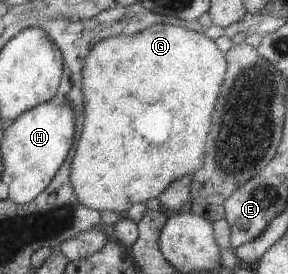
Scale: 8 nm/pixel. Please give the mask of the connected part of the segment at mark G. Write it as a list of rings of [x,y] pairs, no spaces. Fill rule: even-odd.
[[[167,23],[154,24],[133,36],[112,36],[103,39],[93,47],[90,55],[86,58],[83,69],[87,122],[85,122],[81,140],[77,144],[77,154],[75,154],[75,160],[73,160],[71,177],[71,182],[82,205],[99,212],[112,210],[122,217],[125,216],[125,213],[133,204],[137,204],[137,202],[145,204],[151,198],[157,199],[161,193],[164,193],[169,188],[172,182],[185,175],[195,174],[205,164],[206,142],[208,141],[209,128],[211,128],[211,118],[213,118],[215,104],[217,104],[219,92],[221,92],[228,73],[226,54],[227,52],[221,50],[217,46],[217,42],[206,34],[182,26],[168,25]]]

